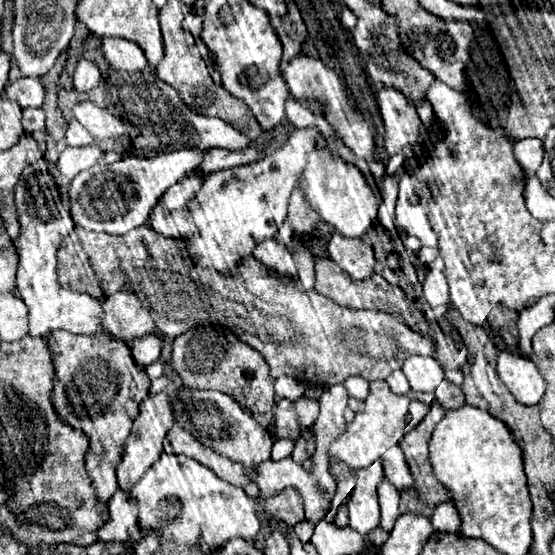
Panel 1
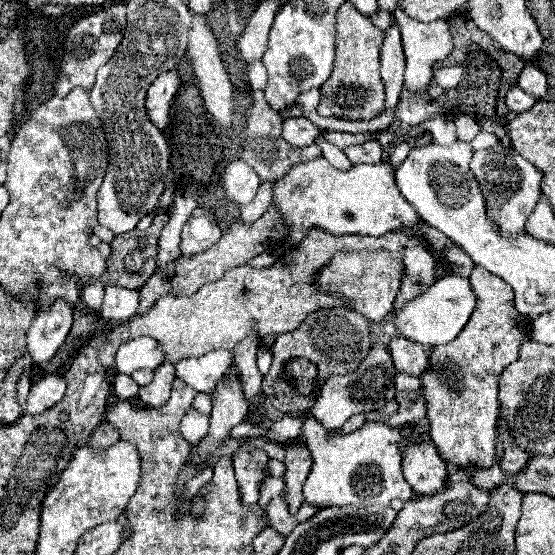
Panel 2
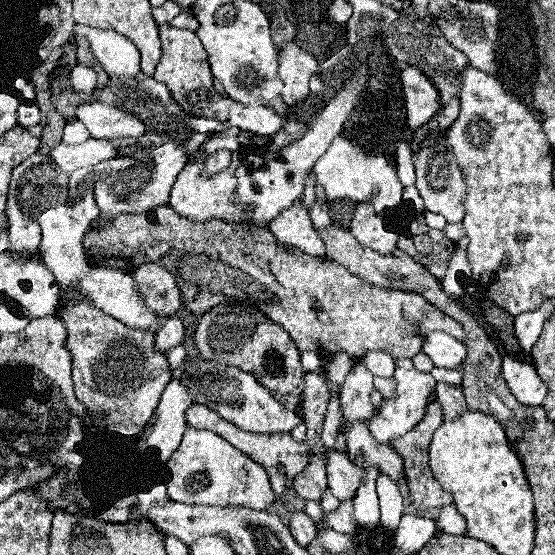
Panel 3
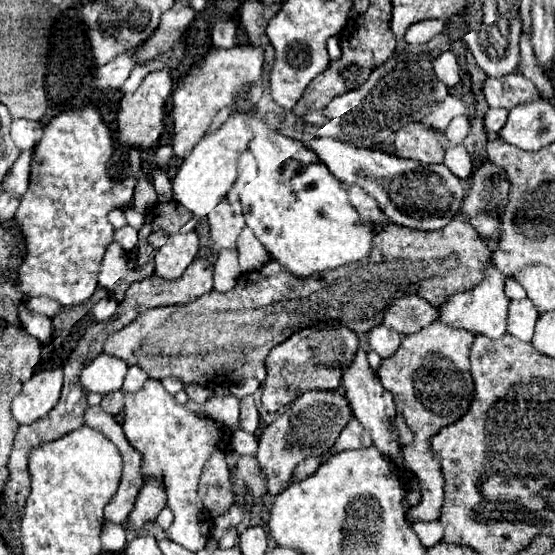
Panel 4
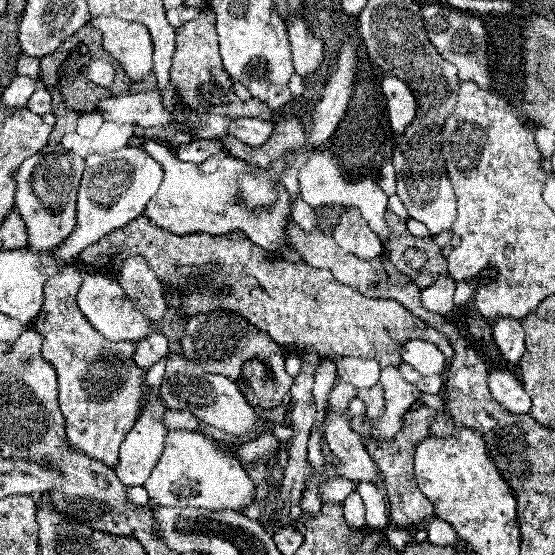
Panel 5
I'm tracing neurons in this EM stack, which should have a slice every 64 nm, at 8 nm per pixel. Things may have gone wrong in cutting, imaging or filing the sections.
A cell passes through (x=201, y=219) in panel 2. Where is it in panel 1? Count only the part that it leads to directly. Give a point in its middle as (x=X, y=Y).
(x=353, y=255)

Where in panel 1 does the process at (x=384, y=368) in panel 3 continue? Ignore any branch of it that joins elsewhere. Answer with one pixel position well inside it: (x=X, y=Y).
(x=358, y=387)

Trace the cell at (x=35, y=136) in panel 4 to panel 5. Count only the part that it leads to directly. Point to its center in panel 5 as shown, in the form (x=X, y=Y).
(x=547, y=141)

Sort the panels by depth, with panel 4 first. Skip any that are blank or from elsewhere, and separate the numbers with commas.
4, 1, 3, 5, 2

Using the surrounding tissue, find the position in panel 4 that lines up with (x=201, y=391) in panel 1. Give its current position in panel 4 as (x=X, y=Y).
(x=331, y=387)

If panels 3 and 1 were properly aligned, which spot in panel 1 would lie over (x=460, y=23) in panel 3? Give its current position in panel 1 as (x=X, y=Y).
(x=434, y=45)

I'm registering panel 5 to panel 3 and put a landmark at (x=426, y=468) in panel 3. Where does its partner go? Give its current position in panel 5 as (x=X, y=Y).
(x=412, y=478)

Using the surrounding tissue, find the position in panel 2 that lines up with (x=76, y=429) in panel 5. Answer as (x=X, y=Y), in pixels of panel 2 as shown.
(x=478, y=429)

